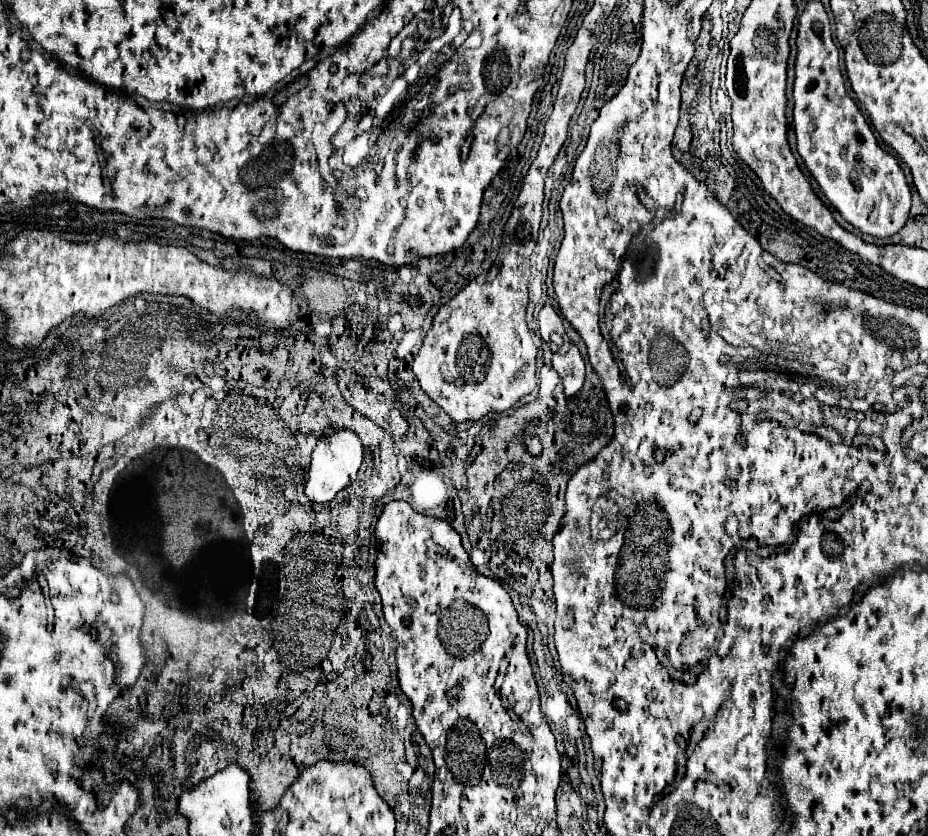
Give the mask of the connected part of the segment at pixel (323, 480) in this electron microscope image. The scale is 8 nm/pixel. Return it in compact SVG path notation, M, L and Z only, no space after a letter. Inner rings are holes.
M340 429L328 437L322 437L312 451L312 465L308 471L306 481L306 497L314 503L326 503L330 501L338 491L348 487L352 481L356 481L358 467L362 463L362 441L360 437L350 429Z

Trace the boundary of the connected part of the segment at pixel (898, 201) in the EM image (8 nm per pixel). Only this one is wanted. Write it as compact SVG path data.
M820 1L806 5L798 25L796 45L794 129L800 157L828 201L848 223L866 235L882 239L898 233L910 215L910 187L900 163L878 145L862 111L846 93L828 13Z

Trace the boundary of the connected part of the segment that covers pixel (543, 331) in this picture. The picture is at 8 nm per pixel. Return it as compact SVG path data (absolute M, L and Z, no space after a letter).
M552 305L542 307L542 311L538 313L538 323L540 323L540 335L542 335L542 339L546 343L550 343L552 333L566 335L566 331L562 327L562 319L558 317L558 313L556 313L556 309Z

